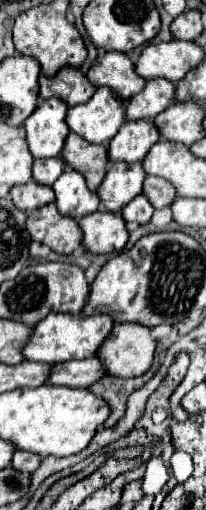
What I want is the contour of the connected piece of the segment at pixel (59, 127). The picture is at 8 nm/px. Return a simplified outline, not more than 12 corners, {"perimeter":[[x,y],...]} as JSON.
{"perimeter":[[61,99],[23,125],[33,157],[57,157],[69,135]]}

